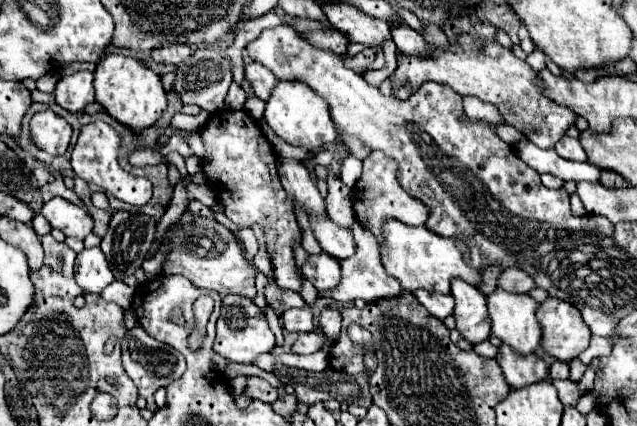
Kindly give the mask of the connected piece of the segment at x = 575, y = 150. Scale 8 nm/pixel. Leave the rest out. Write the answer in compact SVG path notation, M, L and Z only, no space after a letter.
M564 136L556 148L554 148L560 156L564 156L566 160L576 160L576 162L586 162L586 152L584 148L580 146L580 142L576 138L570 138L570 136Z

